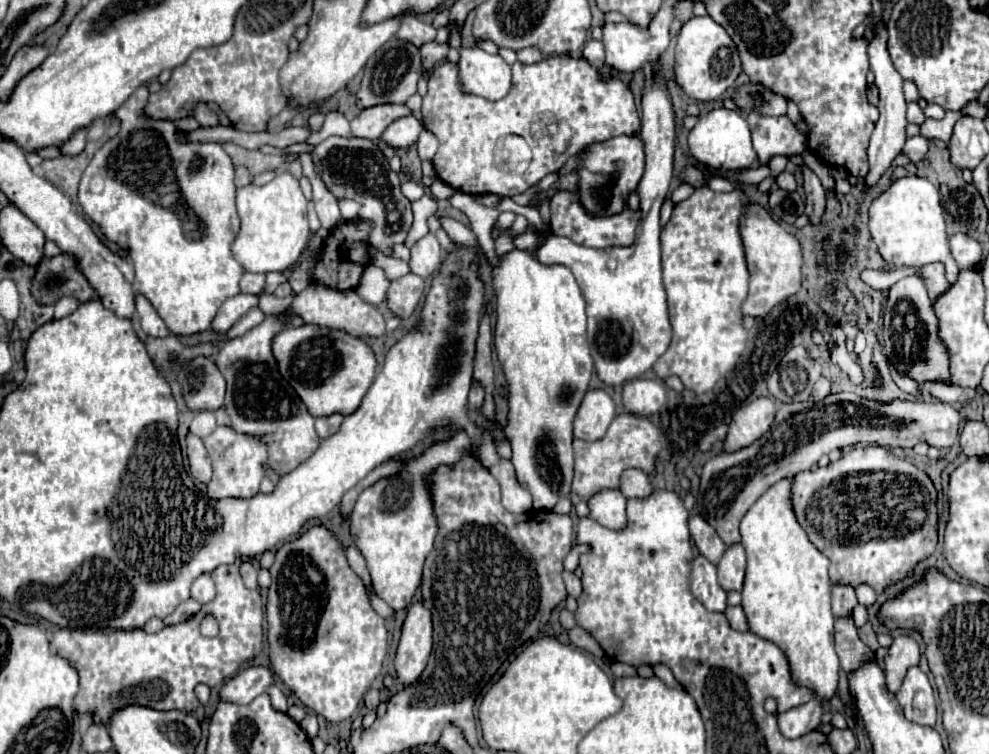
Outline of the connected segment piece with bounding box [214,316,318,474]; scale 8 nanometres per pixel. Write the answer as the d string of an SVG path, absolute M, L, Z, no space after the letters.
M266 316L262 324L254 326L246 334L224 342L214 362L228 384L224 406L232 420L232 428L236 428L236 432L268 436L268 468L274 468L280 474L288 474L314 454L318 448L318 436L314 430L314 418L276 368L270 342L272 336L282 328L286 326L274 316Z

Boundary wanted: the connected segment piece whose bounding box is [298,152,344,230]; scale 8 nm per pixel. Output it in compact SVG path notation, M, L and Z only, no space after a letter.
M302 152L298 154L302 166L304 166L304 176L310 178L312 182L312 192L314 192L314 206L316 206L316 214L322 222L322 228L324 230L332 230L336 224L344 222L344 218L340 216L340 210L338 210L338 200L336 196L326 188L326 184L318 178L318 174L314 172L314 164L312 164L312 158L308 152Z

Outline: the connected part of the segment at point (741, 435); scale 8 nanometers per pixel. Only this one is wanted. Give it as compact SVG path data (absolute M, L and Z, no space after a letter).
M760 396L760 398L752 400L750 404L742 406L732 416L730 430L724 440L724 450L734 452L734 450L744 448L744 446L752 444L754 440L758 440L764 432L768 432L772 420L776 416L776 410L778 410L778 404L768 396Z

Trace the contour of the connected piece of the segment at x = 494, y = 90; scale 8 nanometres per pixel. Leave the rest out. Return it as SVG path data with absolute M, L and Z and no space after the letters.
M454 20L446 24L446 30L448 44L460 50L458 66L464 92L482 96L486 100L502 100L512 86L510 66L498 54L488 54L480 48L460 48L458 24Z

